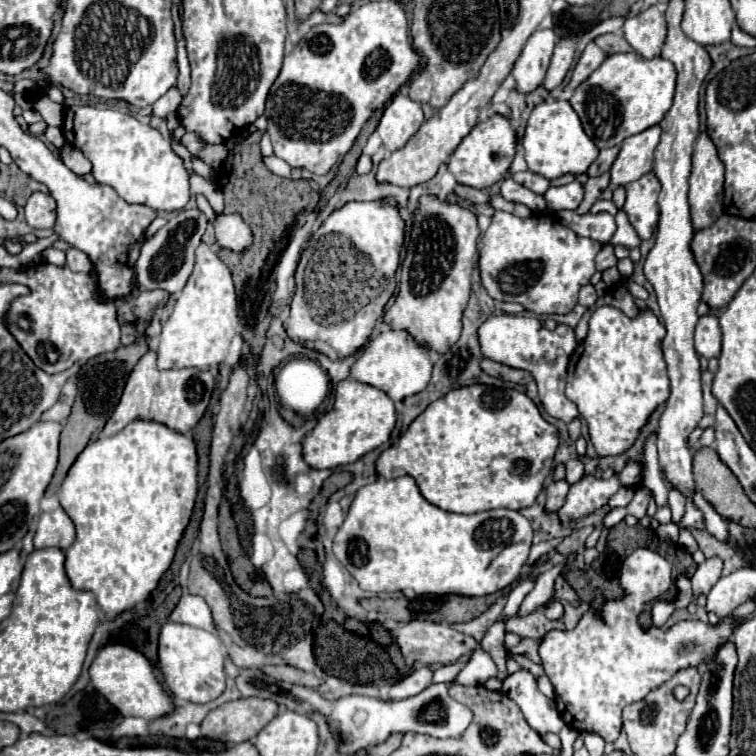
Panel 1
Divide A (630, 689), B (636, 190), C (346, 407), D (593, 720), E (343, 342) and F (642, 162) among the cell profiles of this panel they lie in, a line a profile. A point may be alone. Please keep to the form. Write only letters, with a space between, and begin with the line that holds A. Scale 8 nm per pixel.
A D
B
C
E
F

